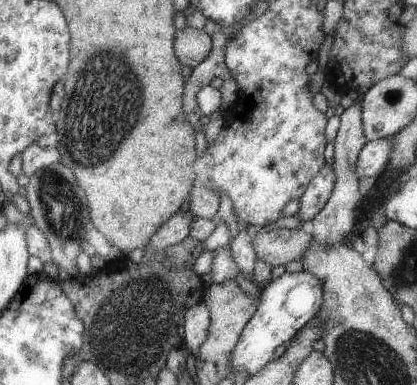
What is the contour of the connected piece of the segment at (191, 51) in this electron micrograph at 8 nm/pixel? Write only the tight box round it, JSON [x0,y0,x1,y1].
[173,27,211,68]

